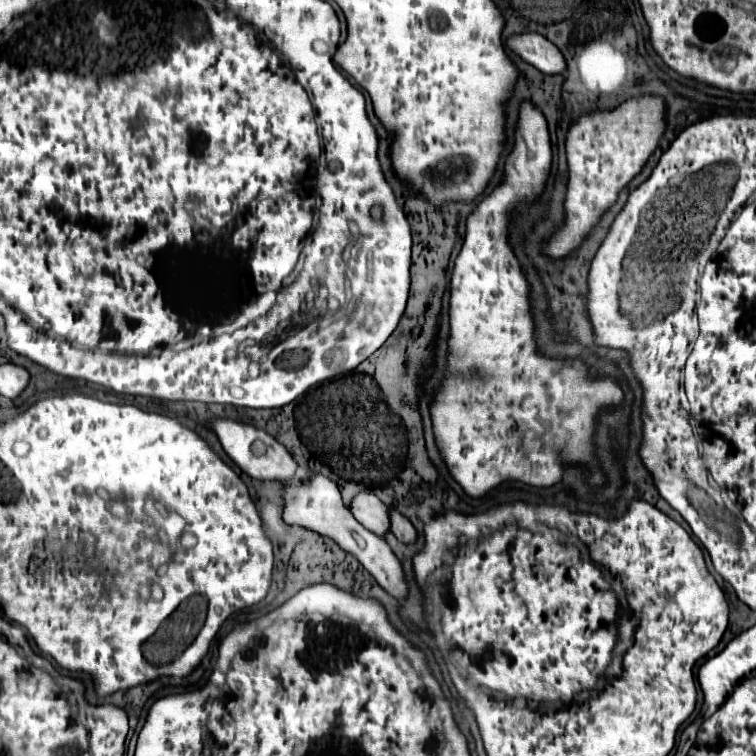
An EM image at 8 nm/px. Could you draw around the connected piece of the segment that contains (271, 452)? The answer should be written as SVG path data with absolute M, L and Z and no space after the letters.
M216 419L212 421L212 429L216 431L226 455L252 479L258 481L290 481L296 473L296 461L294 457L288 453L288 449L278 443L272 435L268 435L262 429L256 429L252 425L244 425L238 421L230 421L230 419Z

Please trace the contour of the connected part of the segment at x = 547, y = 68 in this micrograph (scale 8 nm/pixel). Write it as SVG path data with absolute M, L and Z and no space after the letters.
M524 33L508 39L508 47L526 63L534 65L546 75L560 75L566 71L566 61L560 49L538 33Z

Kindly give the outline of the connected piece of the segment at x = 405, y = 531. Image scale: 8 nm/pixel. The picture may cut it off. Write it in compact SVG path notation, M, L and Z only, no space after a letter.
M390 511L390 521L392 521L390 531L396 535L398 541L402 541L402 543L414 543L416 541L418 533L416 533L414 525L404 515L400 515L398 511Z

